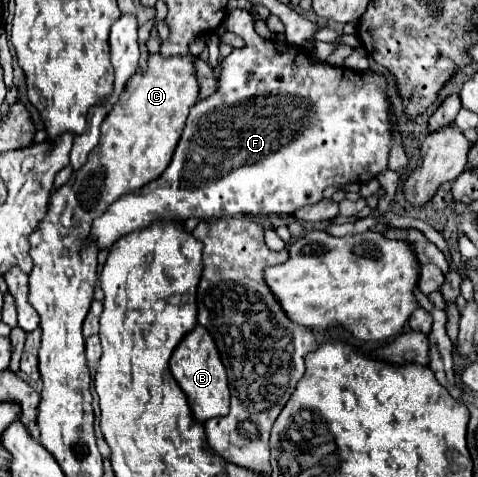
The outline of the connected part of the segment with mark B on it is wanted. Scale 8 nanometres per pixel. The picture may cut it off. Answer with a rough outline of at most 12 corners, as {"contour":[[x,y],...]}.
{"contour":[[207,330],[175,348],[171,374],[193,418],[229,414],[227,372]]}

